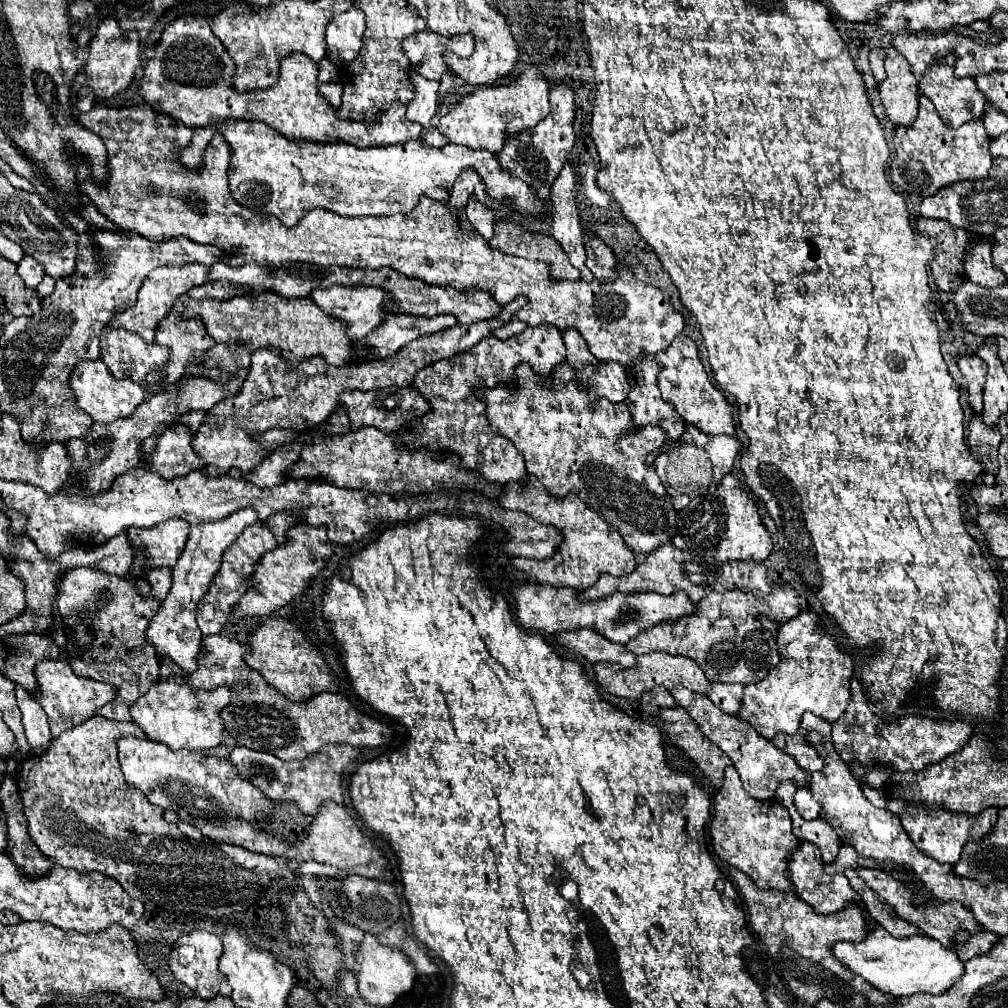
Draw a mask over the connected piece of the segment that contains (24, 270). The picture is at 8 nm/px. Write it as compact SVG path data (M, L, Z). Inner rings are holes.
M23 256L23 260L17 264L17 274L23 278L23 282L29 286L29 288L37 288L37 284L43 280L45 276L45 270L43 266L33 258L33 256Z

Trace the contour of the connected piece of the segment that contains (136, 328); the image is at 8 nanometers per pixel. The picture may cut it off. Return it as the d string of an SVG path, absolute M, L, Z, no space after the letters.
M191 262L185 266L159 266L153 272L149 272L143 280L143 286L139 290L139 298L137 298L137 306L135 308L127 308L124 312L119 313L117 318L113 320L113 326L117 328L129 328L131 332L137 332L143 340L147 342L155 342L155 328L159 324L159 320L163 320L169 312L169 308L173 306L173 302L183 296L185 292L189 292L191 288L209 282L209 272L211 268L199 262Z

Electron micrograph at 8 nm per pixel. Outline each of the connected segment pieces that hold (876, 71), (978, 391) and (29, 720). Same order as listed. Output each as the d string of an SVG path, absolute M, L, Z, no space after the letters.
M881 48L871 50L871 54L869 54L869 66L871 66L871 74L875 76L877 82L883 82L887 78L883 62L885 62L885 50L881 50Z
M959 356L957 360L961 374L967 380L967 392L969 392L969 404L975 412L983 412L983 386L985 386L985 374L987 364L979 356Z
M17 686L17 704L23 712L23 726L25 726L25 734L27 734L27 742L31 748L49 746L51 740L51 732L49 732L49 724L47 724L47 716L43 712L43 708L39 706L39 702L35 702L29 692L25 692L21 686Z

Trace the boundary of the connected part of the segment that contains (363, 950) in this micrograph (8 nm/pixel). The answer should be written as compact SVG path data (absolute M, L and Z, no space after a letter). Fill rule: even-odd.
M365 934L363 942L355 944L355 958L363 958L363 968L359 972L359 994L367 1004L393 1006L401 994L407 994L413 988L415 966L409 956L401 950L379 944L375 934Z

